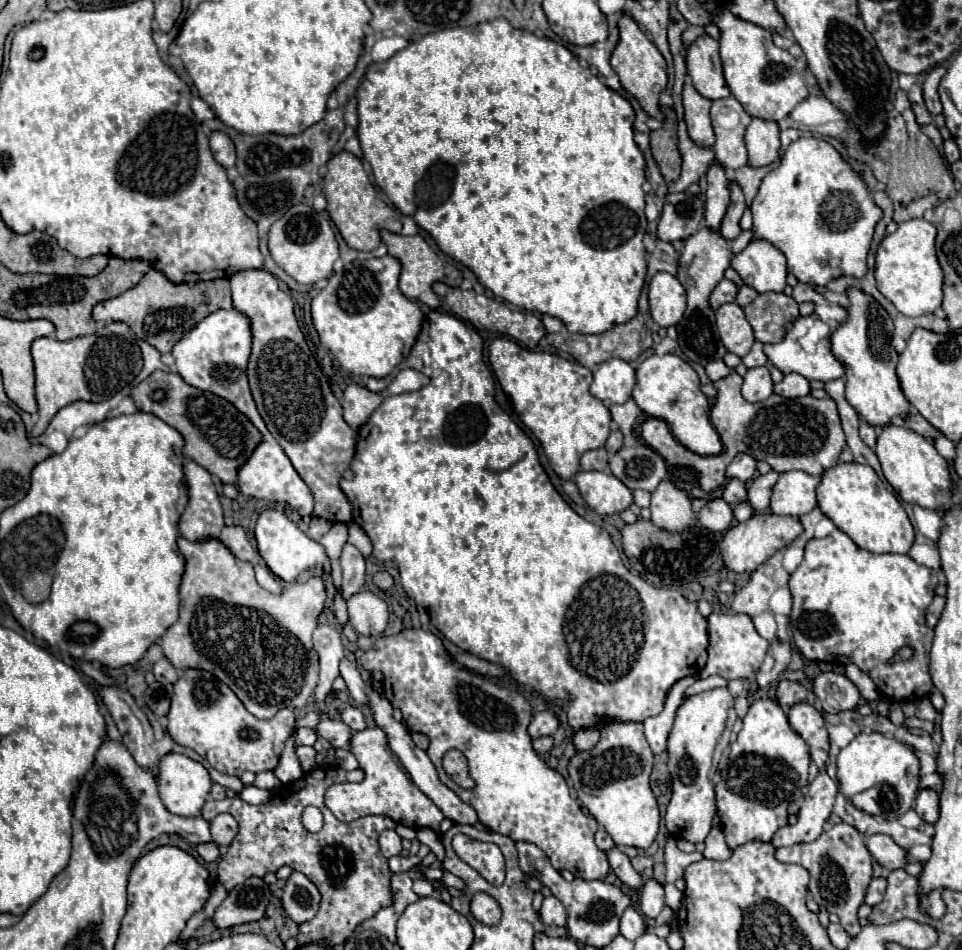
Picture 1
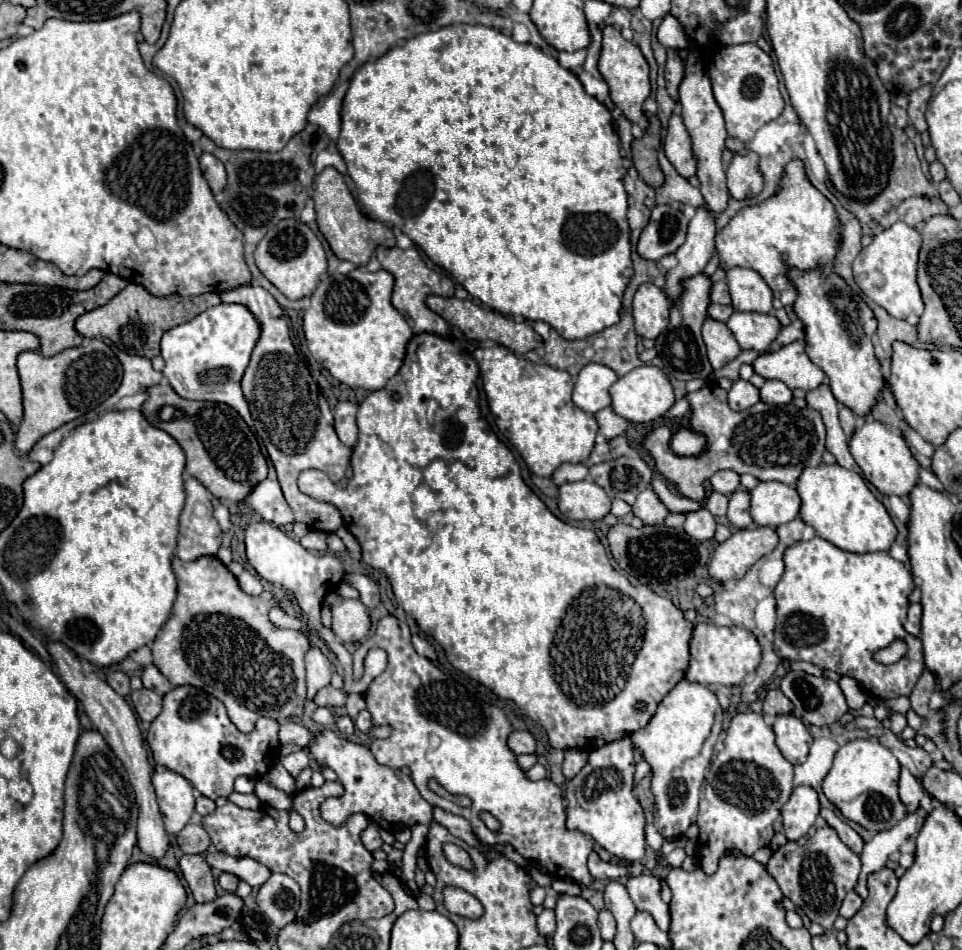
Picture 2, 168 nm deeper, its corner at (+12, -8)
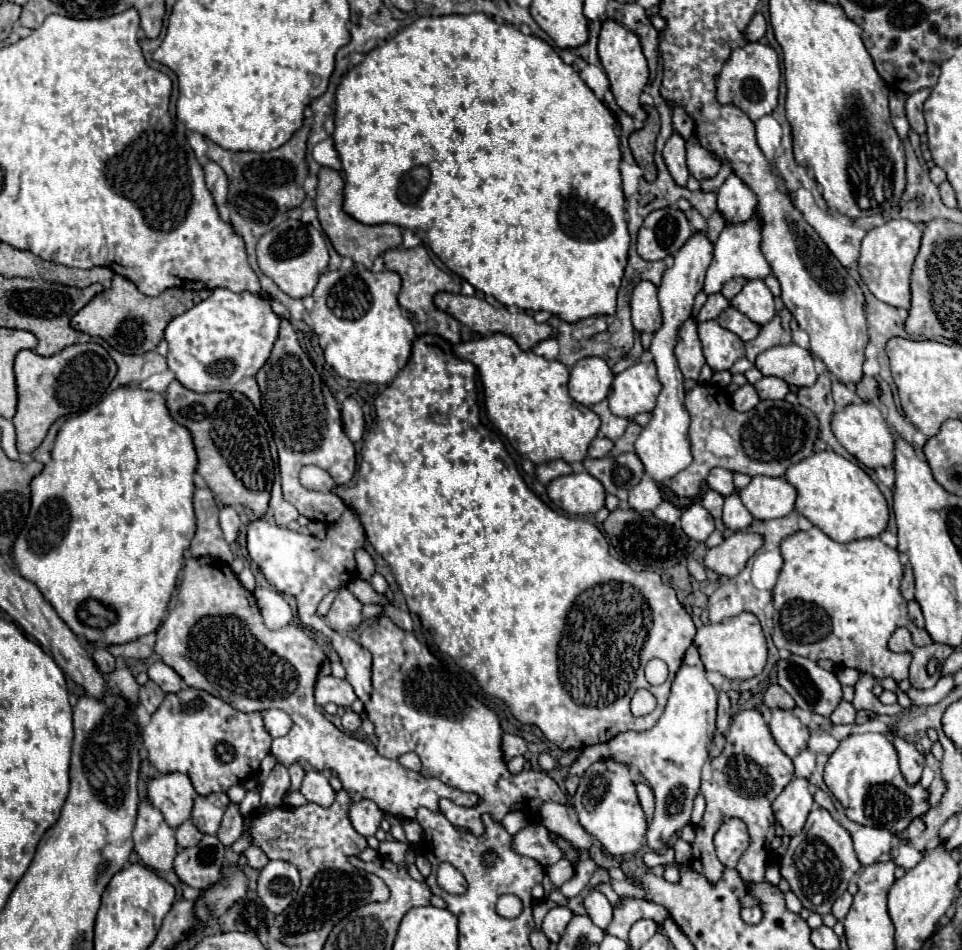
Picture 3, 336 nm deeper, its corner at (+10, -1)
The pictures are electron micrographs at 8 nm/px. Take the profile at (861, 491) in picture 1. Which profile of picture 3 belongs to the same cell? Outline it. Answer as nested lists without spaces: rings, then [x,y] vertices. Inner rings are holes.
[[[833,450],[815,452],[813,456],[791,464],[785,472],[785,478],[797,490],[795,510],[835,542],[879,536],[887,528],[889,506],[877,484],[863,468],[845,460]]]

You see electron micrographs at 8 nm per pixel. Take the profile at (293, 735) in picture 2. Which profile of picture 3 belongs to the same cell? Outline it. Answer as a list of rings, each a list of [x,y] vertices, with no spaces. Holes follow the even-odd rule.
[[[265,710],[263,712],[263,722],[265,730],[275,738],[275,736],[285,736],[289,728],[293,726],[293,720],[289,720],[287,712],[281,710]]]

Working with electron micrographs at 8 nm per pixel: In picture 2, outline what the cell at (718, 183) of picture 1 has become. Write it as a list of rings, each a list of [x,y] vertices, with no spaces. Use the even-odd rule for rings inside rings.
[[[705,205],[697,207],[695,217],[689,221],[687,239],[675,253],[679,263],[675,269],[667,273],[665,289],[667,289],[669,299],[679,297],[681,279],[697,275],[705,269],[711,255],[715,253],[715,241],[713,241],[715,233],[717,233],[717,227],[715,227],[715,219],[711,217],[711,211]]]

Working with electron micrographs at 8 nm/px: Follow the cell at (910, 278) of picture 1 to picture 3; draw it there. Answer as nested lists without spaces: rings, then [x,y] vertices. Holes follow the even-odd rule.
[[[889,220],[883,226],[877,226],[867,232],[861,244],[859,256],[859,274],[867,288],[881,300],[897,308],[909,308],[909,276],[913,260],[919,252],[921,230],[911,220]]]

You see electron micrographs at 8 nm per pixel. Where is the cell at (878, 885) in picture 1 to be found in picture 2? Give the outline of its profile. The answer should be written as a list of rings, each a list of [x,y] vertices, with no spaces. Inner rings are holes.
[[[849,891],[847,893],[847,897],[845,897],[845,901],[843,901],[843,905],[841,905],[841,915],[845,917],[845,919],[851,919],[859,909],[861,909],[861,905],[863,905],[863,899],[855,893],[855,891]]]

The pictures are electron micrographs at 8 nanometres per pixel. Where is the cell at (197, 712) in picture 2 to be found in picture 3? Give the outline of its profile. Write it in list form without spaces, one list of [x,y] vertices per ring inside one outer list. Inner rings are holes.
[[[185,686],[181,692],[167,694],[141,732],[149,762],[161,772],[181,772],[191,778],[197,794],[227,792],[247,776],[259,772],[261,760],[271,750],[271,736],[265,732],[259,712],[239,712],[221,698]]]

